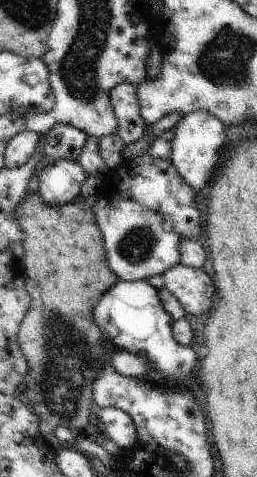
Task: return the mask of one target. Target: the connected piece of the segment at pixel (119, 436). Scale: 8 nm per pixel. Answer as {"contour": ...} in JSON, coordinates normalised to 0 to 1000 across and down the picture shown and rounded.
{"contour":[[[409,853],[374,862],[381,876],[409,889],[424,920],[486,945],[529,935],[537,929],[529,893],[494,864],[447,853]]]}

